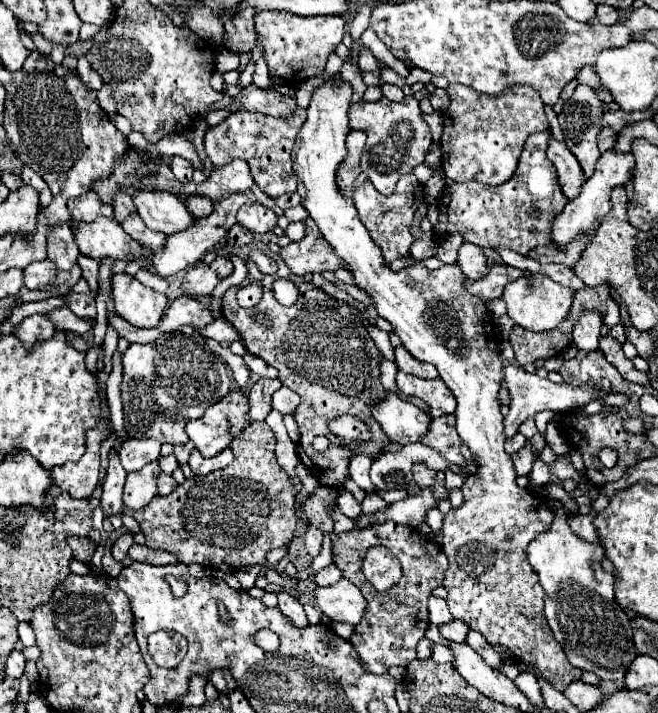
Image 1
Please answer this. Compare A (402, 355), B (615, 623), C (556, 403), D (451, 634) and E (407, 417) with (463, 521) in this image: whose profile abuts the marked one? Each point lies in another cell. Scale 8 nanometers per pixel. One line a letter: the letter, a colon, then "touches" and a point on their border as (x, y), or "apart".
A: touches (421, 360)
B: touches (543, 595)
C: touches (503, 427)
D: touches (464, 622)
E: apart

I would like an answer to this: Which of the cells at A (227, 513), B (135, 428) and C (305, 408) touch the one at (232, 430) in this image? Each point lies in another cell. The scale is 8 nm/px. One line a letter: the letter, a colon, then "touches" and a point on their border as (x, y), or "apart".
A: touches (240, 433)
B: touches (204, 412)
C: apart

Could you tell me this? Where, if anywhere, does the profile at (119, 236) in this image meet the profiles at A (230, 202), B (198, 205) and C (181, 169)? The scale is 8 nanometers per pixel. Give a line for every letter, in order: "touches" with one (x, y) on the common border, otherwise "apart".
A: touches (154, 267)
B: apart
C: apart

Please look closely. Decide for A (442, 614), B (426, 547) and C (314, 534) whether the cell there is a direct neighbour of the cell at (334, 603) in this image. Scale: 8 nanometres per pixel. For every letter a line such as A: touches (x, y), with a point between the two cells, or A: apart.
A: apart
B: touches (361, 593)
C: apart

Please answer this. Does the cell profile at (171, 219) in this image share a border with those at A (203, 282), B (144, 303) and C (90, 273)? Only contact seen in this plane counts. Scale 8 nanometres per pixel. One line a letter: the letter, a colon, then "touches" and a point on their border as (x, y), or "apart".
A: apart
B: apart
C: apart

